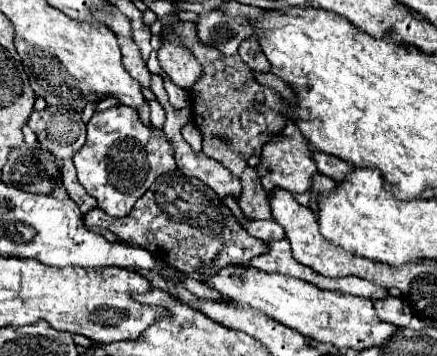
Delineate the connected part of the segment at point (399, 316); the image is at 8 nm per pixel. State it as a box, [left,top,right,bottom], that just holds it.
[375,297,413,327]

